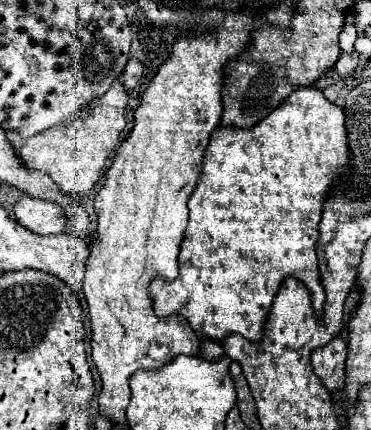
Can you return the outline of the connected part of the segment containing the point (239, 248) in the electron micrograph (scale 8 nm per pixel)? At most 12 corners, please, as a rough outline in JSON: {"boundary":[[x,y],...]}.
{"boundary":[[297,87],[211,133],[155,313],[259,341],[313,291],[345,115]]}

